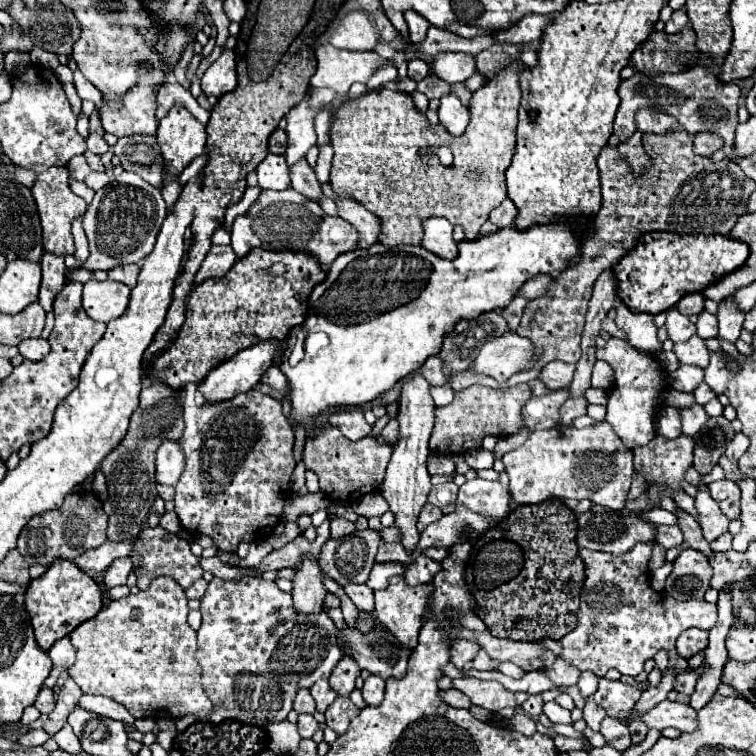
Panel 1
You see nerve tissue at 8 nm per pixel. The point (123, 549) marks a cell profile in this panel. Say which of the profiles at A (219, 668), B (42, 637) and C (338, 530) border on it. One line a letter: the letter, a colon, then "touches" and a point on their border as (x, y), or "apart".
A: apart
B: touches (79, 566)
C: apart

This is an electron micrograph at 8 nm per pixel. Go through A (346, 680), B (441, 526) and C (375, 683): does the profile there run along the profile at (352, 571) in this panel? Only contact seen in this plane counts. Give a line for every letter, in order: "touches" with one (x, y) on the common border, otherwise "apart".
A: apart
B: apart
C: apart

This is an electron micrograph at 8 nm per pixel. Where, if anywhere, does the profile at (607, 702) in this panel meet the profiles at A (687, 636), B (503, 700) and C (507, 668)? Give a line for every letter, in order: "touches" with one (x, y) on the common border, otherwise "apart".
A: apart
B: apart
C: apart

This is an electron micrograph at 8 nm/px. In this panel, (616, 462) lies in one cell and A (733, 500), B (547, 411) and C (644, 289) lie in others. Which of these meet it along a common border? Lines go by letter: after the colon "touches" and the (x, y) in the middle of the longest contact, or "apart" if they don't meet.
A: apart
B: touches (546, 428)
C: apart

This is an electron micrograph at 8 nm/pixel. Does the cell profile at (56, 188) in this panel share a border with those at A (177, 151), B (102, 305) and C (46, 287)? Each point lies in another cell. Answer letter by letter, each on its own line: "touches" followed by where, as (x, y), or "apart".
A: apart
B: apart
C: touches (54, 253)

